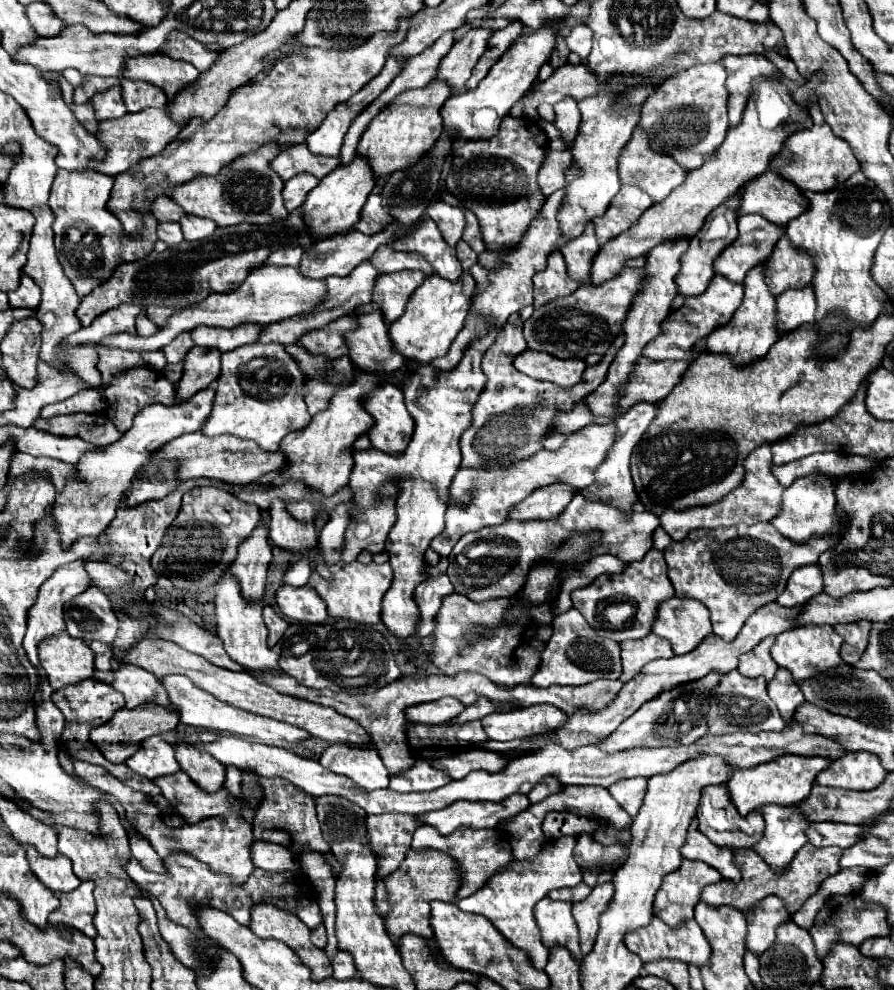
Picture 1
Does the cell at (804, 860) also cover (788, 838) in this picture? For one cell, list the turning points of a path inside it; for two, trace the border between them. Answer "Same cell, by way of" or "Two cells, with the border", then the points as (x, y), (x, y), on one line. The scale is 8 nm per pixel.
Two cells, with the border (753, 848), (757, 853), (761, 854), (761, 857), (766, 861), (766, 864), (769, 864), (771, 869), (781, 872), (790, 865), (797, 851), (809, 842)

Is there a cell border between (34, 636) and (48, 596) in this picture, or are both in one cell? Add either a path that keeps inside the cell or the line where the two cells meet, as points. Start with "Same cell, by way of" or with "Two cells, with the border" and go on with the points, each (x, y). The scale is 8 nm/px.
Same cell, by way of (38, 616)

